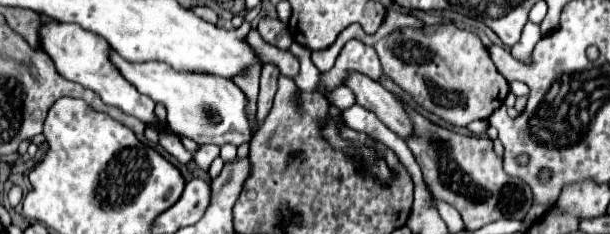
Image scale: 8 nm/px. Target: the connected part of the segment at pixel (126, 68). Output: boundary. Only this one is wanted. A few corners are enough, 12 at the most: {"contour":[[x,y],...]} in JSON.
{"contour":[[115,61],[177,135],[241,147],[259,119],[233,81]]}

